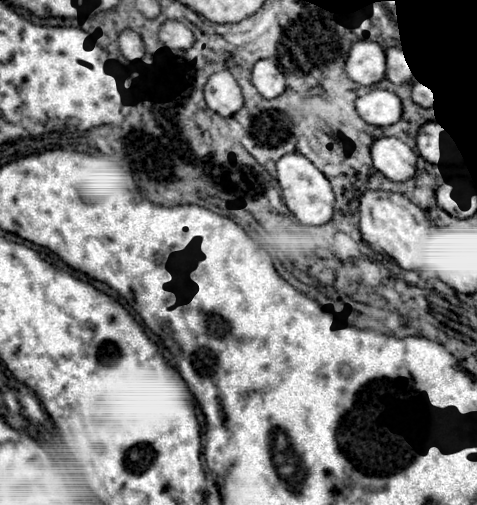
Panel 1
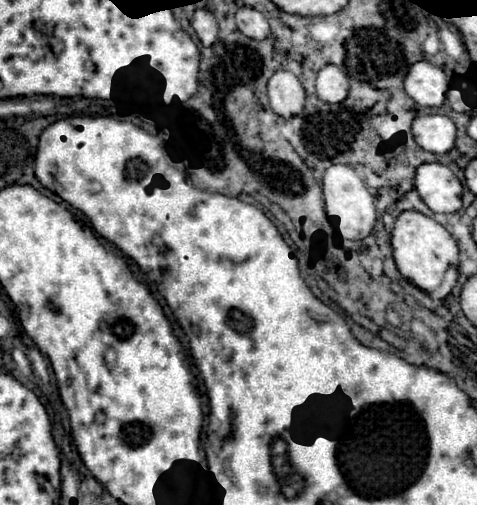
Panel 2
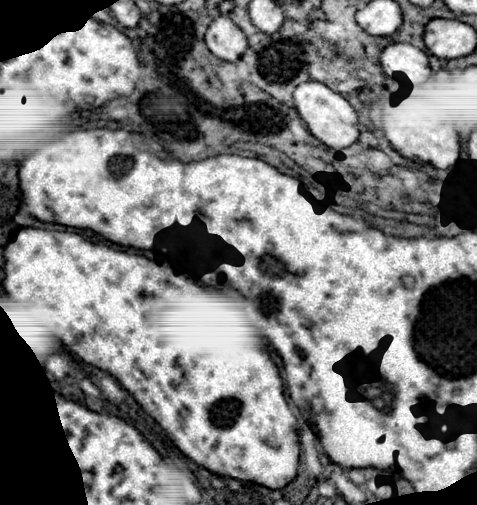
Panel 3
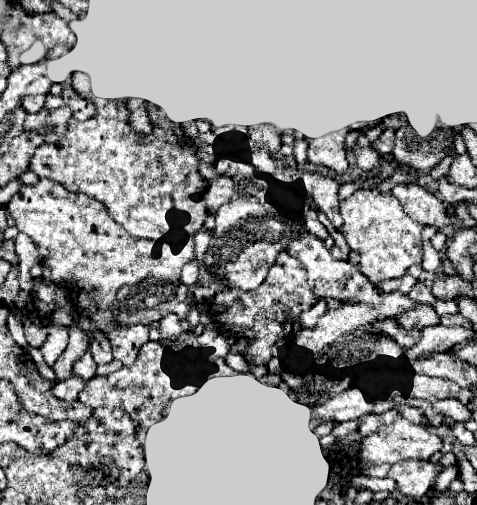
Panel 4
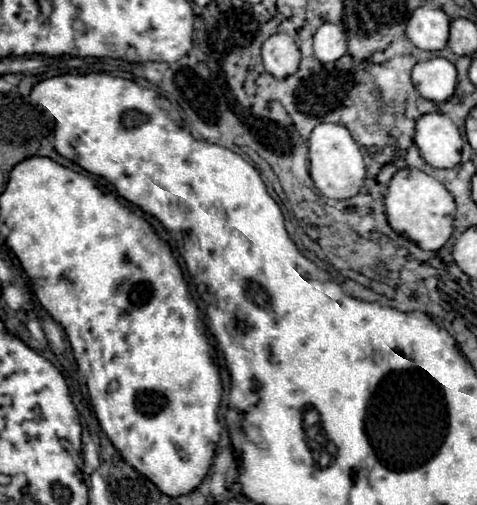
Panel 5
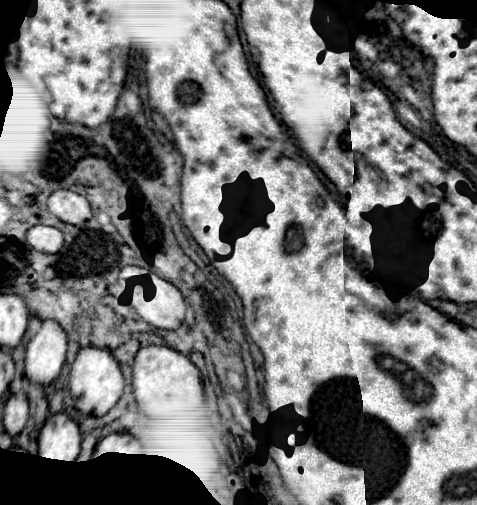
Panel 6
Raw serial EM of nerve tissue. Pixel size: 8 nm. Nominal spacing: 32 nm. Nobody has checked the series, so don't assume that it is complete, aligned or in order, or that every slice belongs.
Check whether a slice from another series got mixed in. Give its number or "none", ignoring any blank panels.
4

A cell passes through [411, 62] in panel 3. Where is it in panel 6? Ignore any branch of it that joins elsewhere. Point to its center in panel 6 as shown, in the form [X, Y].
[97, 381]

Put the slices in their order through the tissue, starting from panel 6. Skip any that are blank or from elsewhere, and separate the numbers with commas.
6, 2, 5, 3, 1

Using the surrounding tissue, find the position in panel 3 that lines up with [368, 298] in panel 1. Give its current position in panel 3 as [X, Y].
[413, 205]

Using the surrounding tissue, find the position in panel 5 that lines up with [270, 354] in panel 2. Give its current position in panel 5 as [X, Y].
[292, 329]

